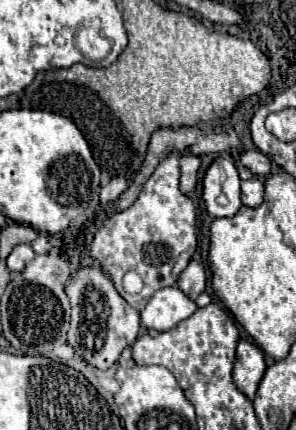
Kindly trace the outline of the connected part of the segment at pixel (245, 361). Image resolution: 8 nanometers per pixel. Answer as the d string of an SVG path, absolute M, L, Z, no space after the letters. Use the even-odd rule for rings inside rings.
M240 339L236 347L236 363L234 363L234 383L236 387L250 399L258 389L258 381L266 371L266 361L262 349L246 339Z

